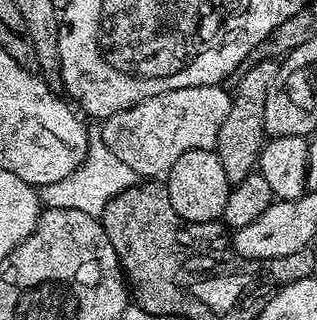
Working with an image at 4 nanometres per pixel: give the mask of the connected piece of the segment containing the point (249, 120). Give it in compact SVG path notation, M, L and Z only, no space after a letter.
M258 63L255 67L247 66L245 70L243 80L232 90L230 112L224 119L224 125L220 127L216 148L220 165L224 165L224 173L232 185L255 174L258 157L268 139L264 121L265 102L268 101L269 91L277 79L279 64Z

